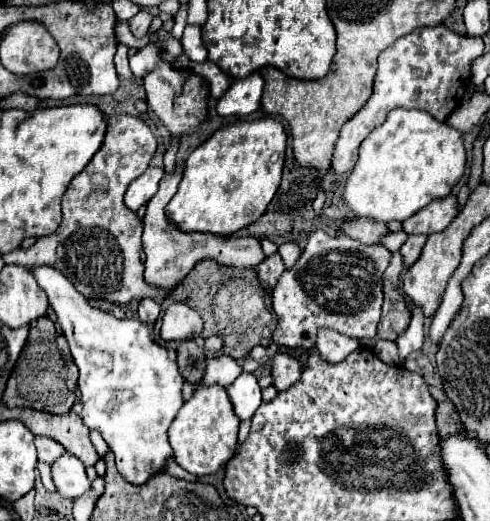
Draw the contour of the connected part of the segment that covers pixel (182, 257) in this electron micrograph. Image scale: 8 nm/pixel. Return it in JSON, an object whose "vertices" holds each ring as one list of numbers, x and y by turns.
{"vertices":[[176,166,170,176,164,176,160,180,160,190,146,206,144,234,142,234,142,246,146,252,146,262,144,262,146,284,156,286,160,290,172,290,178,284,178,280,182,280,194,268,194,264,204,258,216,258,220,264,236,266,236,268,256,268,266,258,258,238,252,238,252,236,248,236,248,238,218,238,214,234,200,234,200,232,186,234,186,232,176,230,176,226,168,220,164,208,178,190,178,184,182,180,182,170,184,168]]}

